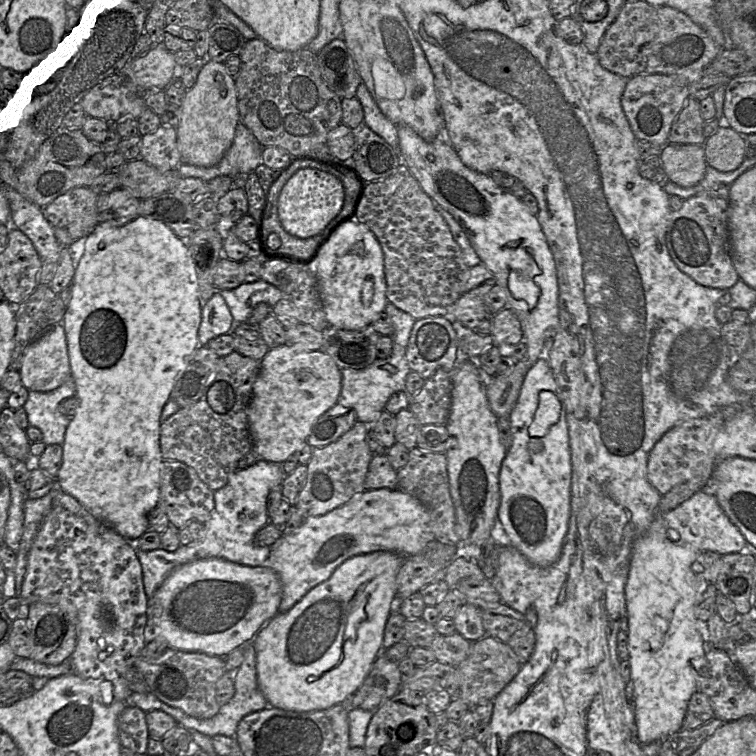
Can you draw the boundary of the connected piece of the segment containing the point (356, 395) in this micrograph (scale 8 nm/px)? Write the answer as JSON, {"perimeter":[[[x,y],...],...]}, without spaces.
{"perimeter":[[[389,301],[385,306],[385,313],[390,317],[394,328],[391,336],[393,342],[391,355],[386,359],[377,358],[364,369],[341,369],[342,382],[338,403],[353,409],[357,420],[369,427],[379,419],[391,395],[398,391],[405,391],[406,376],[410,372],[406,359],[406,348],[416,319]]]}

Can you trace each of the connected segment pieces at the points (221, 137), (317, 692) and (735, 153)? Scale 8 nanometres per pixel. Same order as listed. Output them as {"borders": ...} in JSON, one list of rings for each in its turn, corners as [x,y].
{"borders":[[[[205,59],[195,83],[186,89],[178,109],[176,133],[181,161],[197,166],[217,163],[230,145],[239,122],[235,83],[222,62]]],[[[374,551],[351,557],[339,565],[326,581],[312,588],[291,609],[285,613],[278,613],[266,623],[254,637],[253,647],[256,653],[258,687],[270,707],[296,712],[323,710],[342,703],[357,691],[370,672],[375,659],[383,650],[384,630],[389,615],[393,610],[398,610],[394,607],[393,600],[396,597],[396,577],[403,562],[403,556],[390,551]]],[[[719,126],[703,145],[708,166],[719,172],[732,172],[747,157],[748,142],[730,127]]]]}

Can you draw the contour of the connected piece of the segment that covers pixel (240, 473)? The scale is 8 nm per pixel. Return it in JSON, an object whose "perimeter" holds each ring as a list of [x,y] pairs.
{"perimeter":[[[260,459],[248,468],[236,470],[225,486],[214,491],[211,516],[204,524],[201,537],[192,544],[180,545],[174,552],[161,548],[142,551],[138,549],[139,539],[127,540],[135,549],[141,565],[143,586],[148,600],[174,569],[195,560],[221,558],[244,566],[270,567],[268,558],[271,548],[256,545],[254,537],[257,531],[270,522],[266,511],[268,495],[274,488],[281,487],[286,476],[280,464]]]}

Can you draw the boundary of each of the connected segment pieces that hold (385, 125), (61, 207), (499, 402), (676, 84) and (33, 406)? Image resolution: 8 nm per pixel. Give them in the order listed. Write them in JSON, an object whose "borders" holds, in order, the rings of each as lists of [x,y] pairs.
{"borders":[[[[365,83],[359,84],[355,97],[360,101],[363,108],[363,123],[399,153],[398,126],[382,113]]],[[[77,186],[61,191],[41,209],[52,227],[66,229],[77,241],[86,237],[98,224],[97,196],[98,192],[91,188]]],[[[524,359],[516,363],[509,374],[486,380],[489,407],[497,418],[509,418],[519,398],[524,378],[533,365]]],[[[639,74],[627,80],[621,105],[636,139],[647,140],[663,147],[668,143],[673,122],[689,97],[689,84],[677,76]]],[[[68,379],[60,387],[49,392],[28,391],[23,405],[30,426],[42,432],[42,443],[62,445],[71,418],[60,412],[59,405],[76,395],[73,379]]]]}

